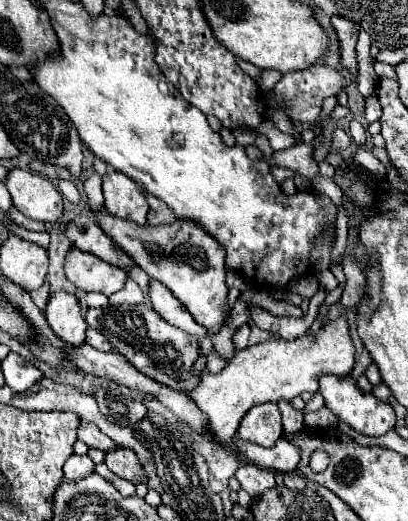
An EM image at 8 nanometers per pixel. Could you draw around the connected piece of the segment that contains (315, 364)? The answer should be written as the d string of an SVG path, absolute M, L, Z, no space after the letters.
M339 317L337 321L321 327L315 341L307 335L291 343L283 339L269 339L237 351L237 355L227 363L221 373L205 371L199 385L187 395L207 415L207 433L211 441L229 449L241 417L247 415L247 409L265 401L291 401L305 391L315 393L319 389L317 381L321 375L331 373L345 377L351 373L353 353L355 349L349 337L347 321L345 317Z

